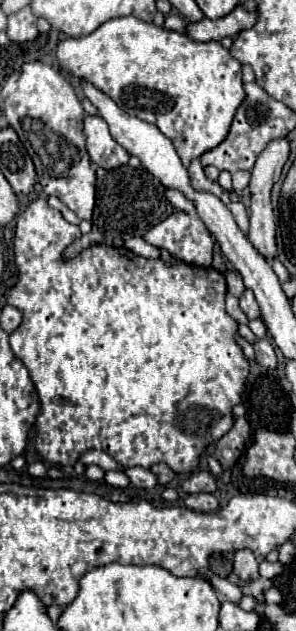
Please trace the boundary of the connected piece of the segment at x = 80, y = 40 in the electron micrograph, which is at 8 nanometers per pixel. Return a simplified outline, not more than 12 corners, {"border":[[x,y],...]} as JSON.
{"border":[[136,17],[64,39],[66,73],[186,167],[224,141],[242,65]]}

